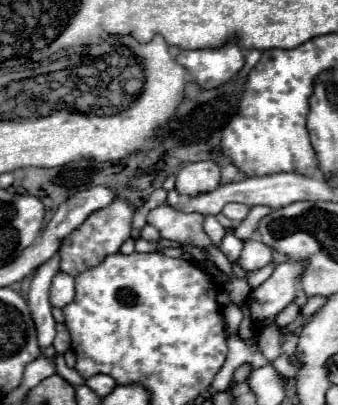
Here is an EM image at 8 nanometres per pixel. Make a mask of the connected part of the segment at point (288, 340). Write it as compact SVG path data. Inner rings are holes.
M286 333L286 335L282 335L282 351L284 351L288 357L294 357L294 355L296 355L296 341L298 341L298 335L296 335L296 333Z

